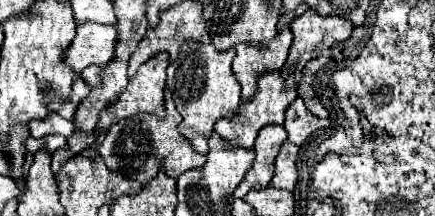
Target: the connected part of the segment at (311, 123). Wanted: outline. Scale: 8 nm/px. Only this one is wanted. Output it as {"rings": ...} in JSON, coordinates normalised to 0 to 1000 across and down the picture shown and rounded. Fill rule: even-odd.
{"rings":[[[685,449],[662,505],[657,505],[657,551],[653,551],[653,597],[662,616],[662,653],[676,671],[694,671],[726,597],[754,588],[754,551],[731,551],[722,542]]]}

